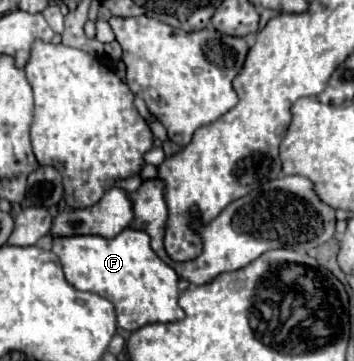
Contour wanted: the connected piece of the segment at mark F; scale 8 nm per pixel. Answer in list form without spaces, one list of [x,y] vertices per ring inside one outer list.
[[[125,228],[115,238],[103,238],[103,236],[63,236],[63,238],[59,238],[57,236],[57,238],[53,238],[51,250],[59,256],[67,282],[71,286],[75,286],[77,290],[85,290],[85,292],[95,292],[95,294],[111,300],[111,304],[115,304],[117,324],[123,330],[133,332],[133,330],[139,330],[153,322],[175,322],[175,320],[185,318],[185,312],[177,304],[179,276],[175,274],[175,270],[171,266],[167,266],[151,250],[147,232],[141,232],[135,228]]]

